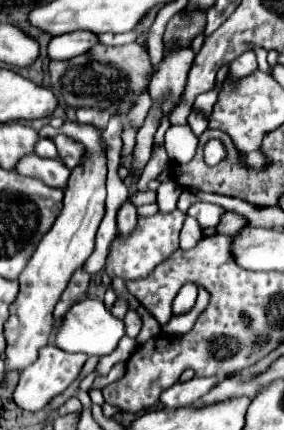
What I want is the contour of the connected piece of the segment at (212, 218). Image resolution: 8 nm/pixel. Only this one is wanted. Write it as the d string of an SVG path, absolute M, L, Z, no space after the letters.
M197 202L193 204L189 210L187 210L189 216L193 216L201 228L213 228L217 226L221 214L223 214L223 208L221 206L215 206L215 204L205 204L205 202Z

